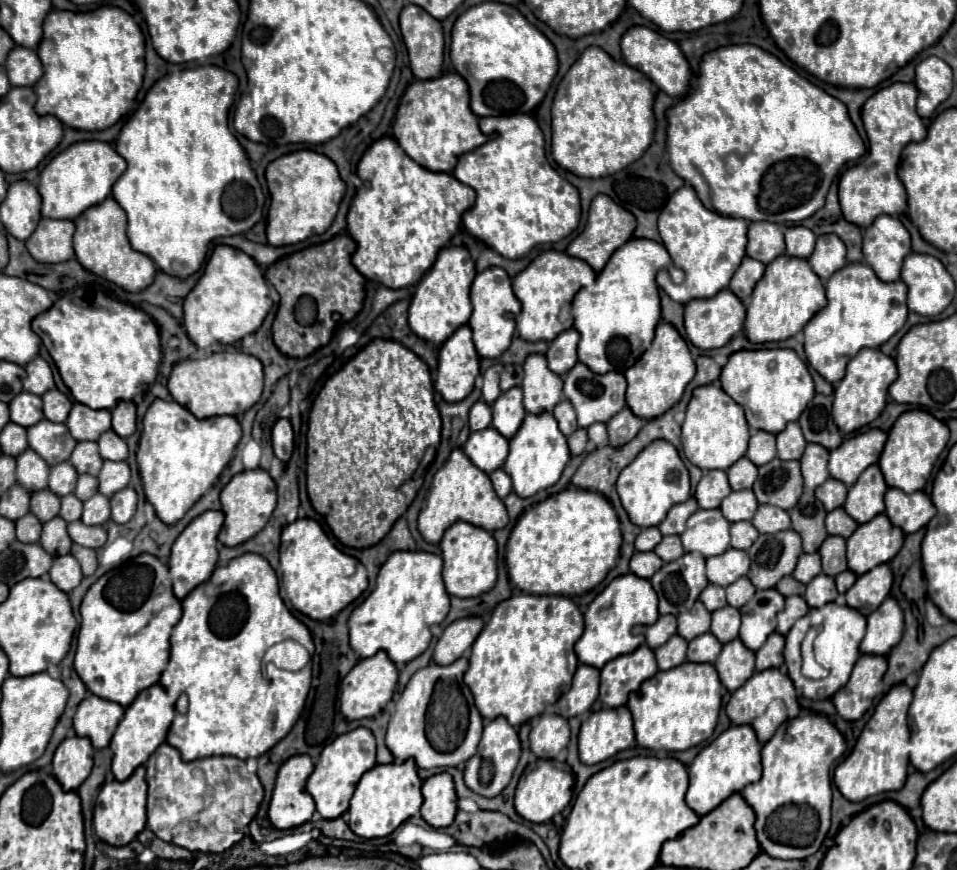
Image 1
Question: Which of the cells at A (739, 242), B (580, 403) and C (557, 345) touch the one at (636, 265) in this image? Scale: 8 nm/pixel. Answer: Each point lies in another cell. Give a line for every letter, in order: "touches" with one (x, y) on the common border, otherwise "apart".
A: touches (656, 281)
B: touches (599, 372)
C: touches (577, 344)

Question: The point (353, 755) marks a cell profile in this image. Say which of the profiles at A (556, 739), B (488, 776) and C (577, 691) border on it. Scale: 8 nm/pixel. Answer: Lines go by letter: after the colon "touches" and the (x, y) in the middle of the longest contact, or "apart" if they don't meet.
A: apart
B: apart
C: apart

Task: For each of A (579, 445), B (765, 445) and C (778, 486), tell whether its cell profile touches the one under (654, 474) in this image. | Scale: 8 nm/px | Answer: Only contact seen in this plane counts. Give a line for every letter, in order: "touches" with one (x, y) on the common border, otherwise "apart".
A: apart
B: apart
C: apart

